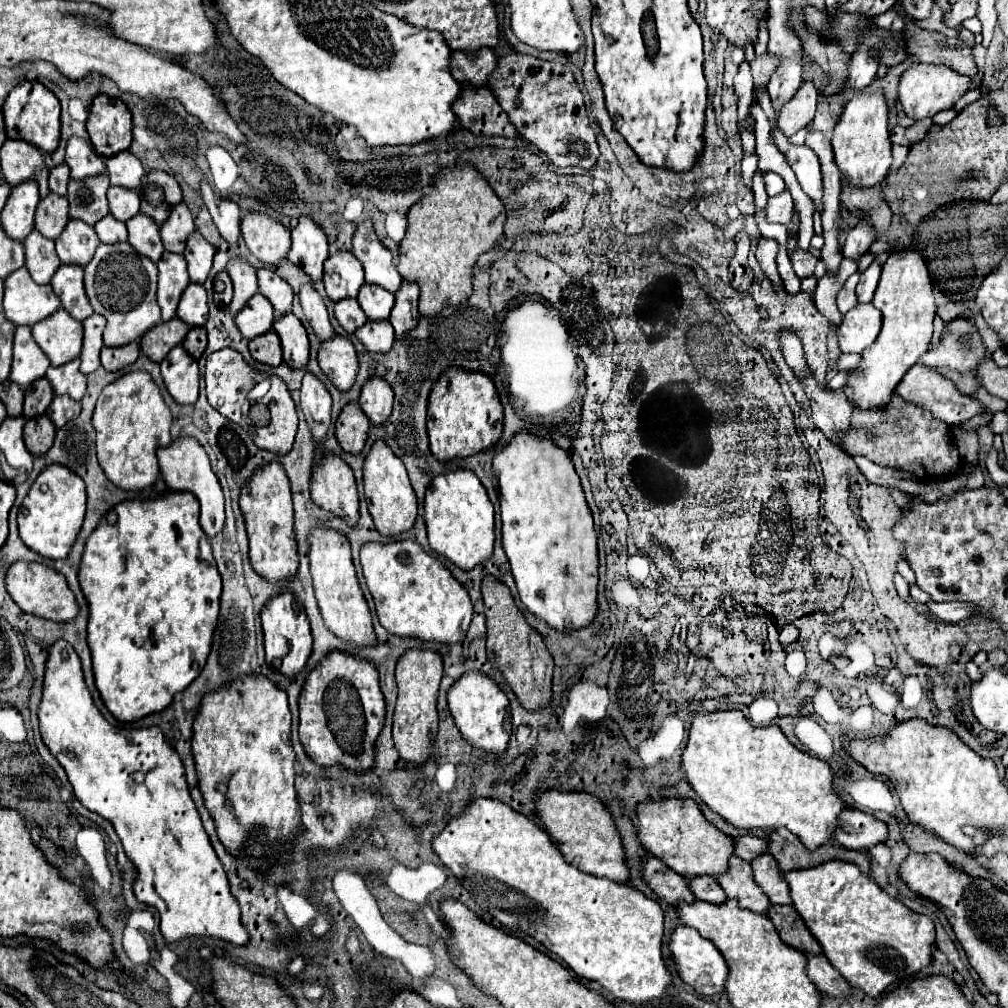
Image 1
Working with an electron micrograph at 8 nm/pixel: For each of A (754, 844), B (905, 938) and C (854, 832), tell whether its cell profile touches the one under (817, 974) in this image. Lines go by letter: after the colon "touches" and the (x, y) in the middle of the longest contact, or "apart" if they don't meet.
A: apart
B: touches (837, 970)
C: apart

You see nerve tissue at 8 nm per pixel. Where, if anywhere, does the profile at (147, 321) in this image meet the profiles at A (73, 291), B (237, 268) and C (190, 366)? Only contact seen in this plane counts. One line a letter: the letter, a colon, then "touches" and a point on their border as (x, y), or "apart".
A: touches (86, 293)
B: apart
C: apart

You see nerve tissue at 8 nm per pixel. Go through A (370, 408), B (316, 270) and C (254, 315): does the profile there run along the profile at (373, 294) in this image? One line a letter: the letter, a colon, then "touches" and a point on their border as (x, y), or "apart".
A: apart
B: apart
C: apart

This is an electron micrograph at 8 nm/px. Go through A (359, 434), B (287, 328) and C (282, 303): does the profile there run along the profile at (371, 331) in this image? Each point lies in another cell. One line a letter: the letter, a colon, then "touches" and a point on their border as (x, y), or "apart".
A: apart
B: apart
C: apart

